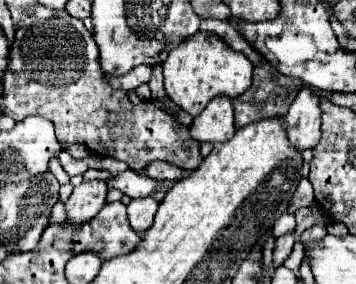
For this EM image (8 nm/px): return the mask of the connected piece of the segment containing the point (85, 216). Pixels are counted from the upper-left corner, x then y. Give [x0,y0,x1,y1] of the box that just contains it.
[66,180,106,222]

